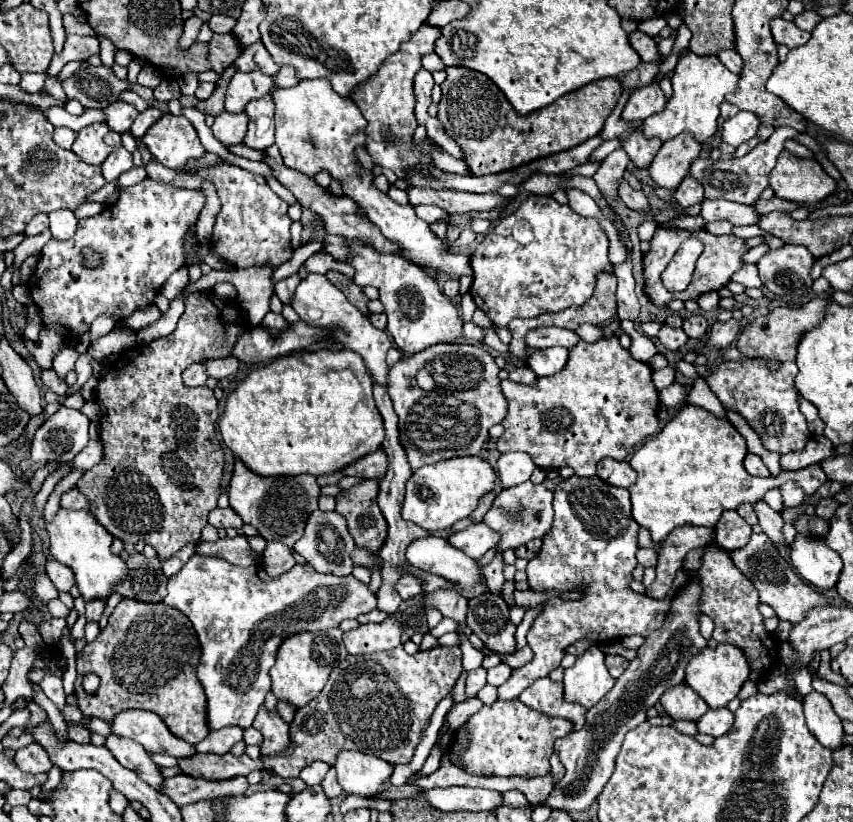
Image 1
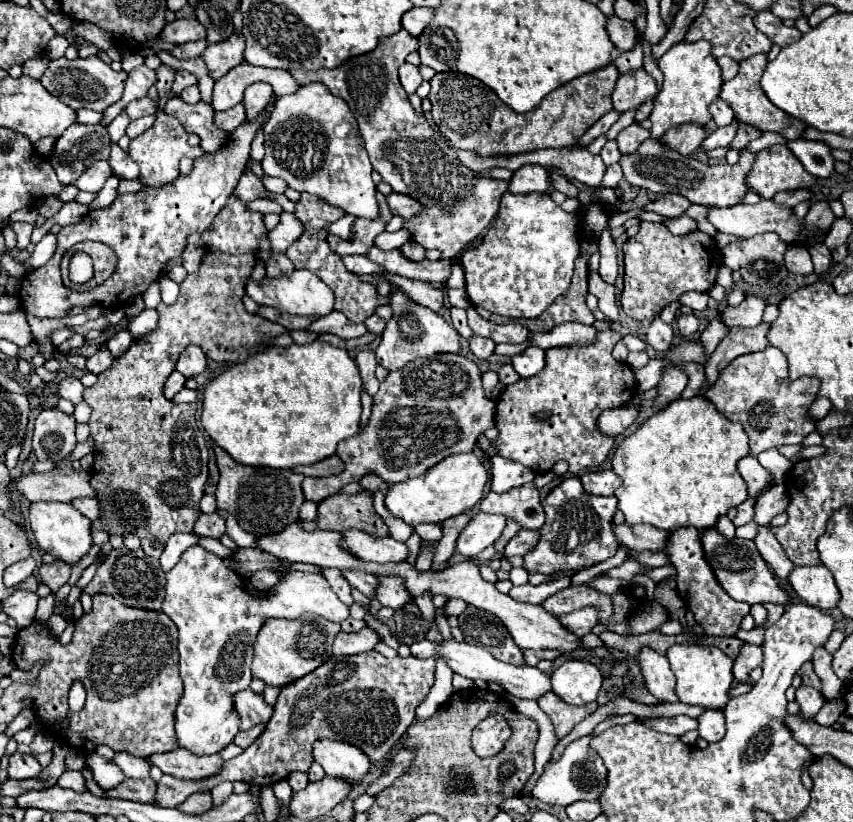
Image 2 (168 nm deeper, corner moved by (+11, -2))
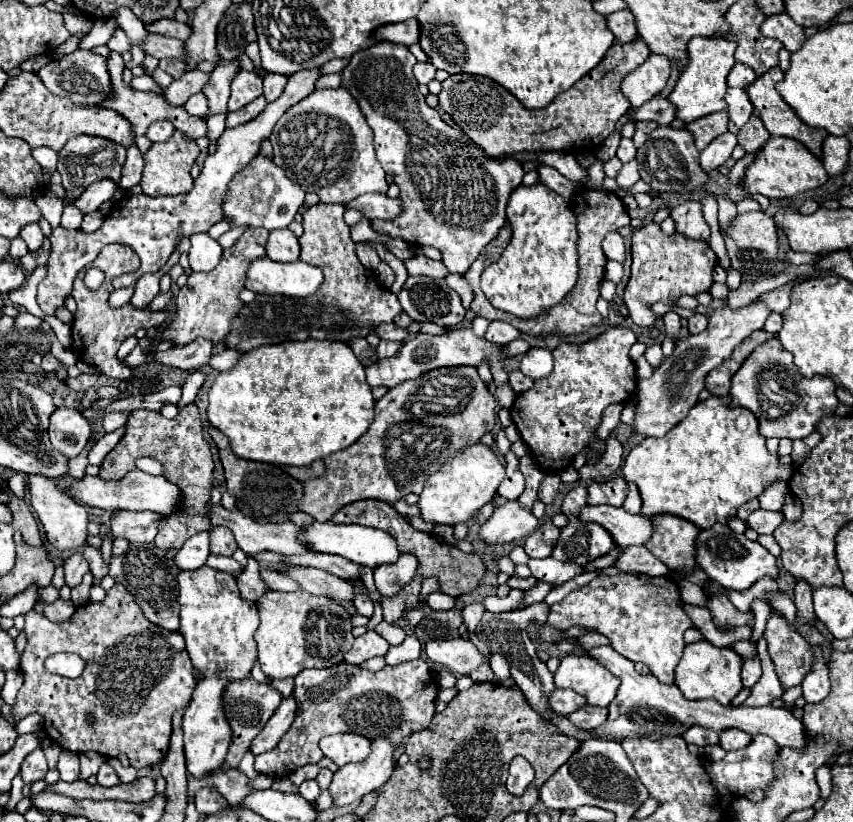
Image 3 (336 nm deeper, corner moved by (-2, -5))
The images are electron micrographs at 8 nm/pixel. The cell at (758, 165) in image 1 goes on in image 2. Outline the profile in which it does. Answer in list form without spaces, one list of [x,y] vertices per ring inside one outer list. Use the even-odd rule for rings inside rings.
[[[648,138],[644,144],[640,144],[640,150],[632,154],[624,154],[620,158],[620,166],[624,170],[624,178],[628,184],[650,190],[654,194],[666,194],[676,192],[686,196],[692,204],[706,204],[706,206],[734,206],[740,204],[744,194],[748,192],[748,186],[744,184],[744,178],[748,170],[754,164],[754,154],[742,150],[740,162],[736,166],[728,164],[704,164],[698,162],[692,156],[684,156],[664,144],[662,138]]]

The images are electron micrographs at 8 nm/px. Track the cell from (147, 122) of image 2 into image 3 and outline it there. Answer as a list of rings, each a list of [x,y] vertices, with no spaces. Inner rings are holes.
[[[155,121],[155,123],[151,123],[151,127],[147,129],[147,139],[151,139],[151,141],[163,141],[163,139],[169,139],[169,135],[175,131],[175,127],[173,127],[173,123],[169,123],[169,121]]]

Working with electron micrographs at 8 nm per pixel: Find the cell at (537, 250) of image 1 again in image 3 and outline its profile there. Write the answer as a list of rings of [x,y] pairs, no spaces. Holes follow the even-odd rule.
[[[539,183],[533,187],[521,185],[513,191],[507,203],[507,219],[513,237],[499,261],[491,263],[481,273],[481,289],[495,309],[521,319],[531,319],[561,303],[577,283],[577,217],[573,215],[569,201]]]

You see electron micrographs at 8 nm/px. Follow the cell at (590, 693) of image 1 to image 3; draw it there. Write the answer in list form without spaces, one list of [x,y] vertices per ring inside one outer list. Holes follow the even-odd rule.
[[[571,653],[561,659],[561,667],[555,673],[555,685],[585,695],[589,705],[607,707],[617,693],[619,679],[593,657]]]

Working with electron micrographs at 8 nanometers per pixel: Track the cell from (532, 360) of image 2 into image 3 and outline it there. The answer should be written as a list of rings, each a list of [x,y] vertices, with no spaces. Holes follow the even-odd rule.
[[[529,349],[521,359],[521,371],[531,379],[547,377],[553,371],[553,355],[549,349]]]

